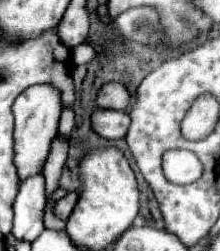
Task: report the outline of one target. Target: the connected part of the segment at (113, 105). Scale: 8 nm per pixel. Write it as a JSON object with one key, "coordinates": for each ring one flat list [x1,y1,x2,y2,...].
{"coordinates":[[106,83,96,99,100,109,116,109,116,111,126,111,130,105,130,93,122,83]]}

